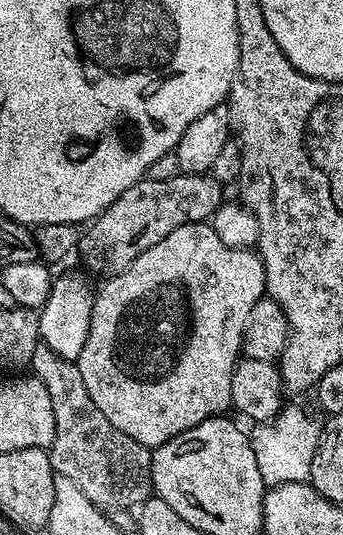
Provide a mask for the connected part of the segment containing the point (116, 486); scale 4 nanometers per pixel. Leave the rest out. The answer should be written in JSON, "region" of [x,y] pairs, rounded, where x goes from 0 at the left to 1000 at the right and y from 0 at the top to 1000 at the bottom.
{"region":[[[111,647],[93,664],[90,693],[120,710],[157,759],[157,819],[146,836],[152,880],[204,893],[227,916],[294,953],[385,950],[446,925],[443,845],[417,837],[344,796],[321,796],[309,774],[274,759],[227,684]]]}

